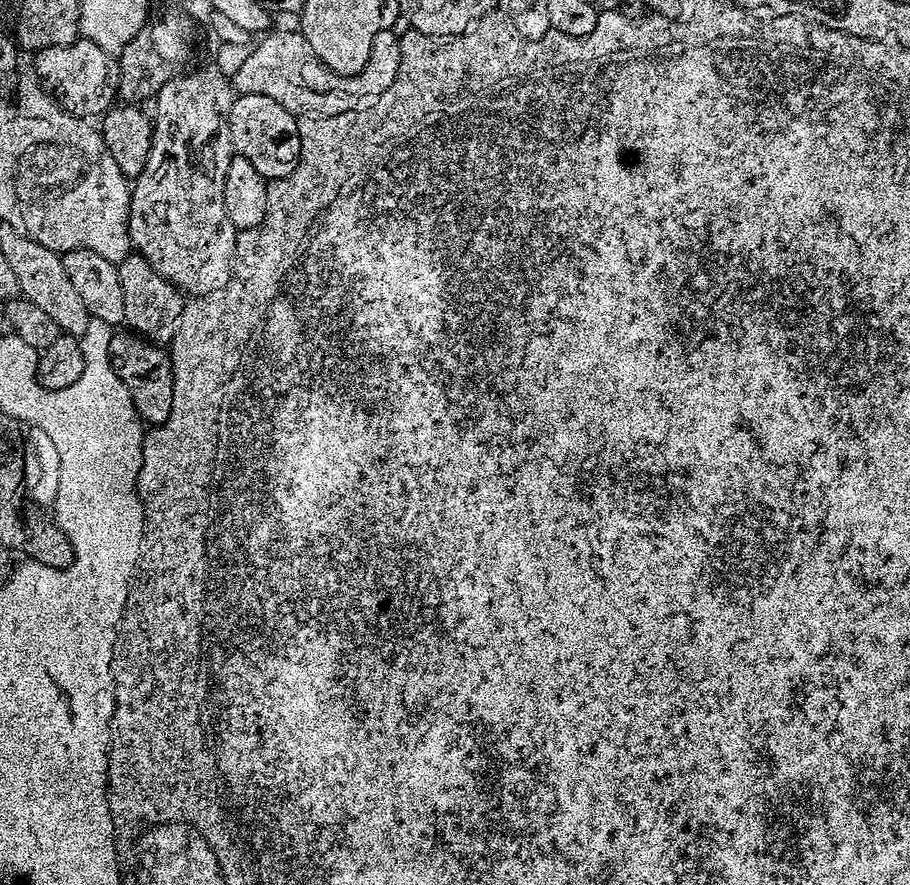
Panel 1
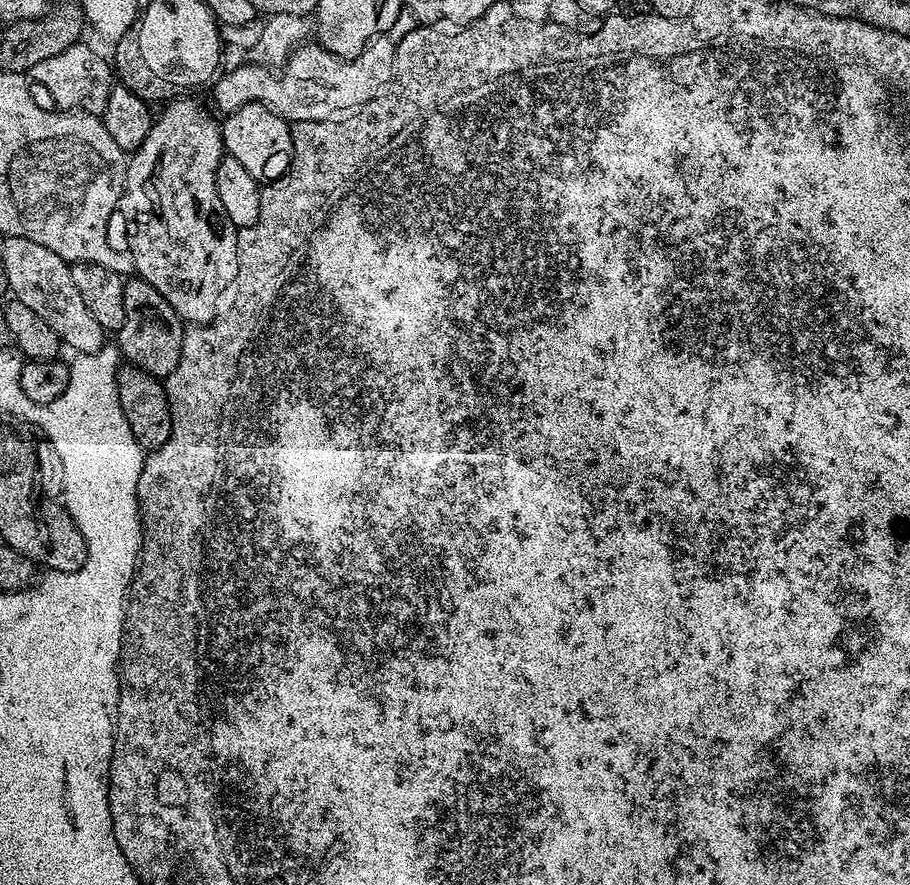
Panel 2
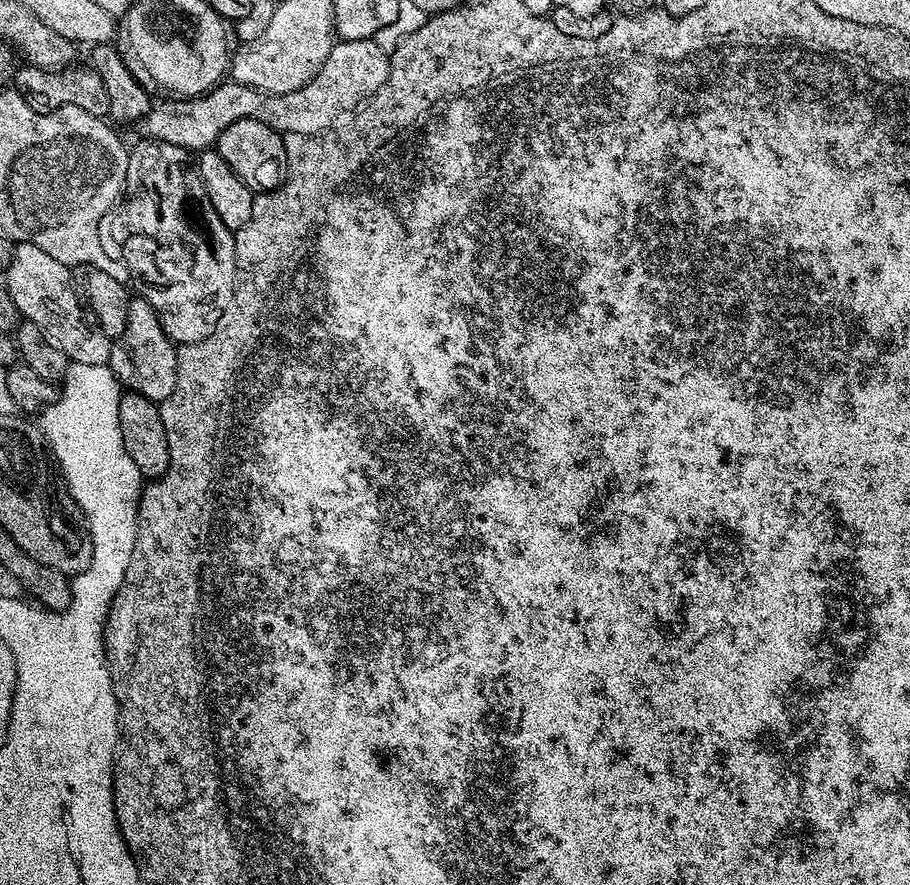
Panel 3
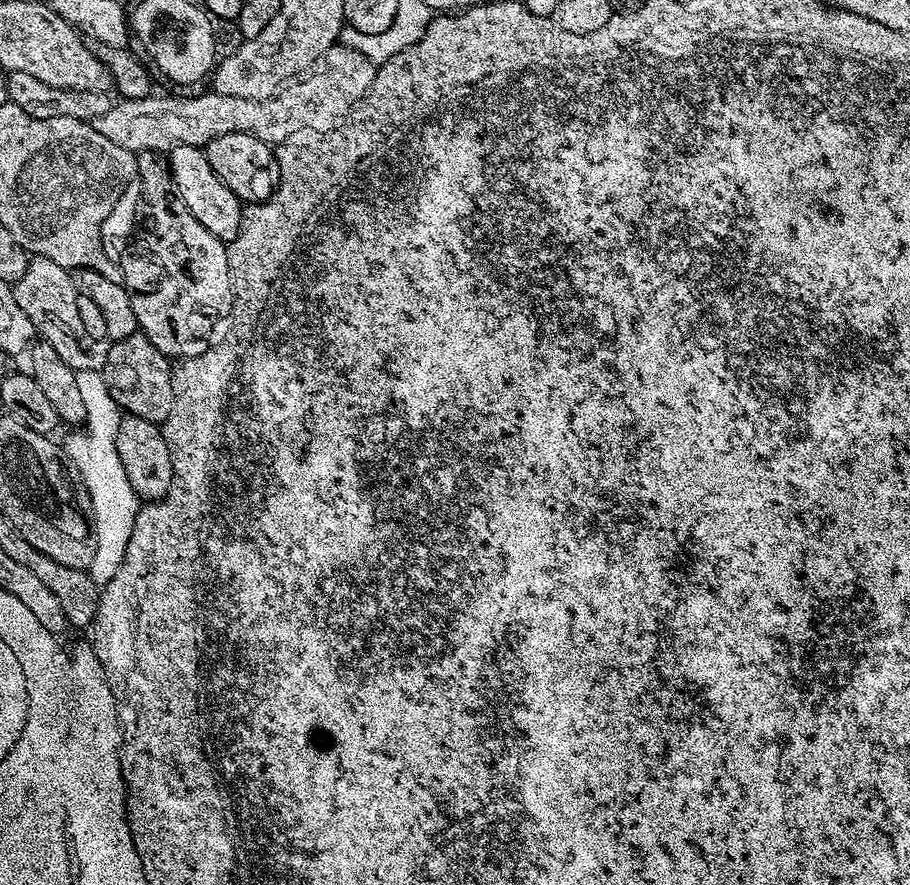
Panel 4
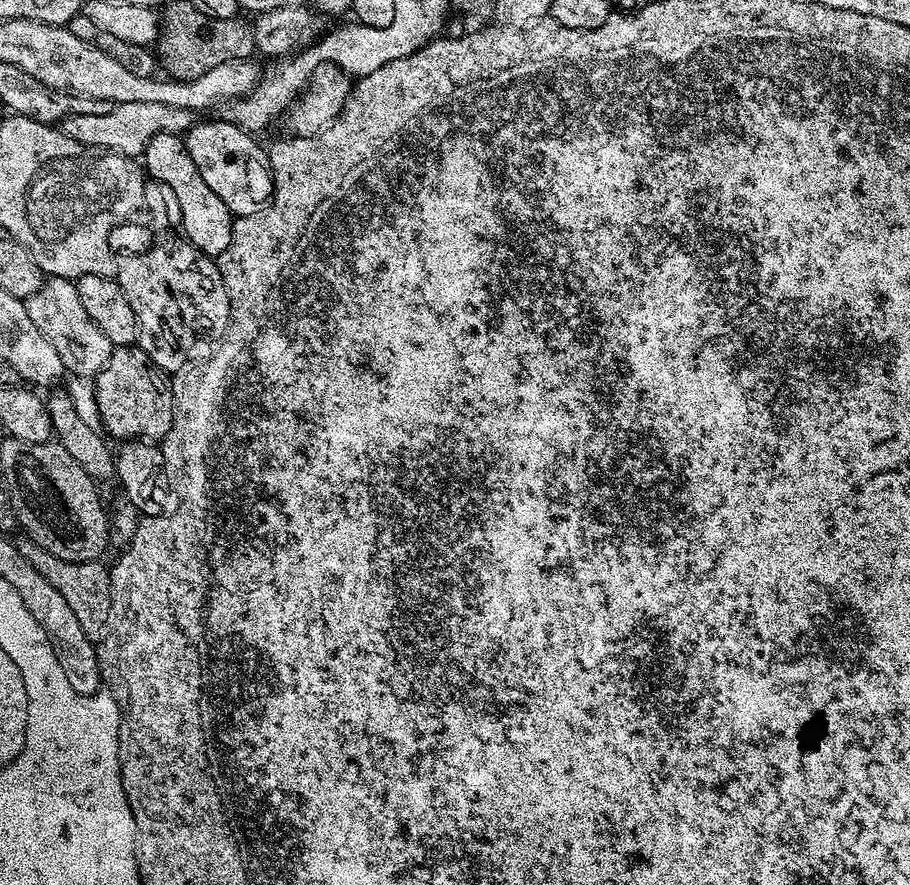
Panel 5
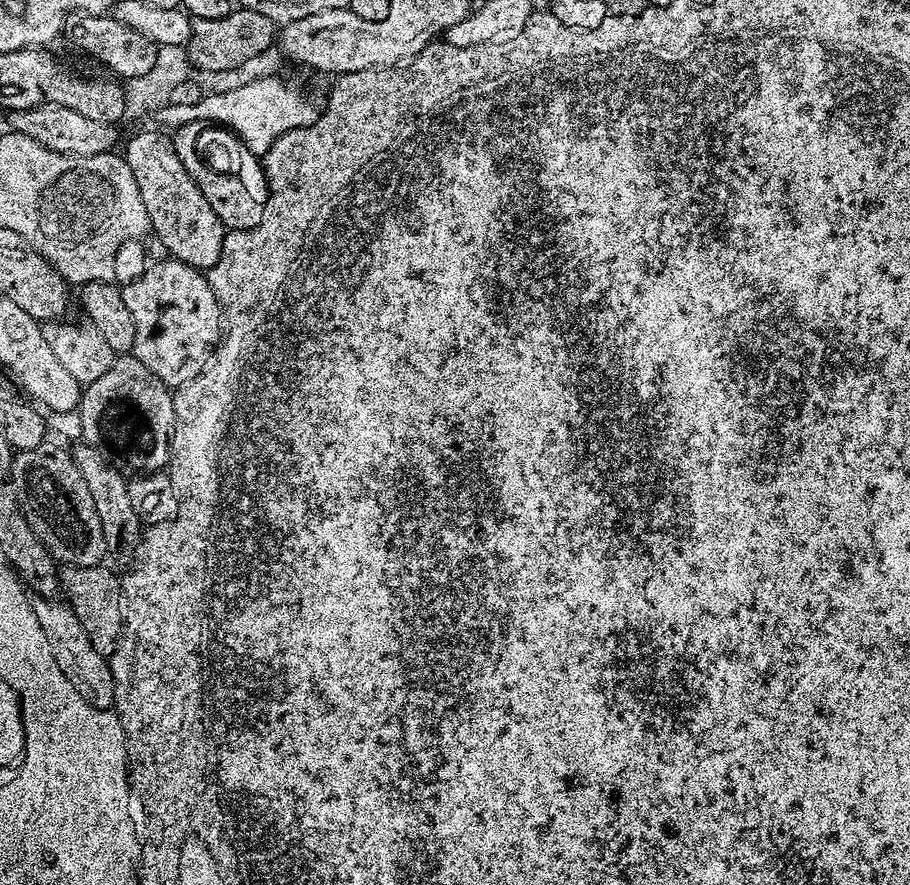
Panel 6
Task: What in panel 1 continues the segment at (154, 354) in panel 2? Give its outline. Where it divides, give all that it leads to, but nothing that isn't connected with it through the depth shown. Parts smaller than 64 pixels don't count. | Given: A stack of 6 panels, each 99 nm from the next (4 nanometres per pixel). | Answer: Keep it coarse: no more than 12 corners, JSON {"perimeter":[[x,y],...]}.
{"perimeter":[[129,253],[117,265],[125,325],[171,345],[185,293]]}

